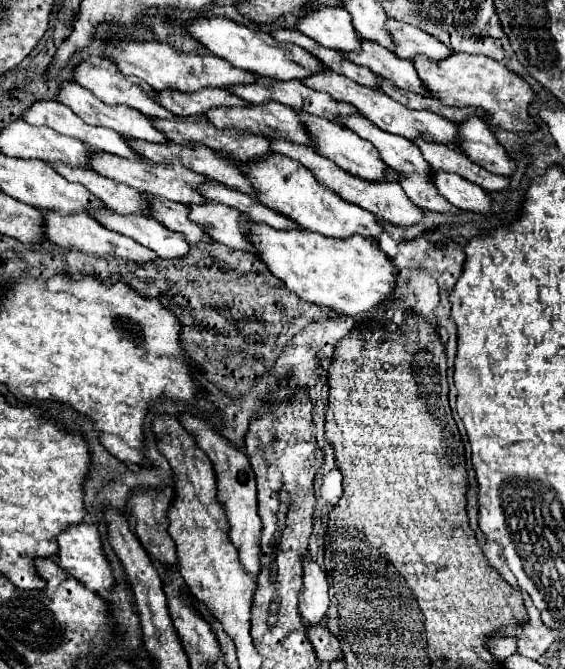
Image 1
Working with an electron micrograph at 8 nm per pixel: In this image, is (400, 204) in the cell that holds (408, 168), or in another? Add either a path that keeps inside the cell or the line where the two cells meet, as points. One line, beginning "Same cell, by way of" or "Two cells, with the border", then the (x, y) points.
Two cells, with the border (398, 181), (402, 189), (404, 189), (404, 193), (425, 212)

